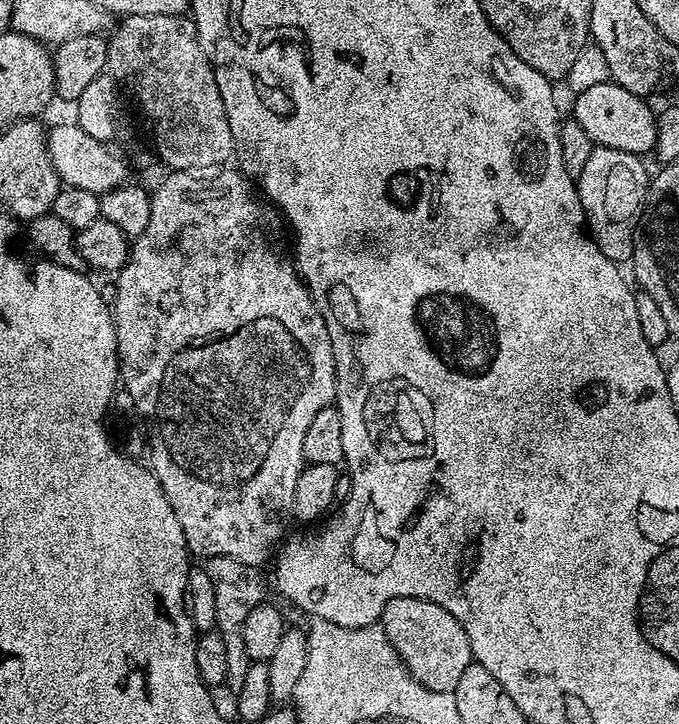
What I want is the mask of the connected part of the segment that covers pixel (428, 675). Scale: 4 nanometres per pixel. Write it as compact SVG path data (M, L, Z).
M394 598L386 602L382 627L388 641L400 655L401 664L408 667L409 674L435 692L455 693L466 666L474 663L470 638L466 638L462 622L458 622L450 610L442 610L442 606L429 600Z

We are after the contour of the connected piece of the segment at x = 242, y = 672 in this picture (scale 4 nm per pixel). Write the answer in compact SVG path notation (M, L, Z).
M225 556L207 557L203 570L206 574L210 574L210 582L214 582L216 609L218 609L215 631L220 633L226 644L227 671L223 687L229 688L229 693L235 694L238 690L242 690L242 682L246 679L246 670L250 663L246 654L246 642L242 642L242 626L246 626L250 610L254 610L254 606L265 603L266 600L264 576L260 573L263 571L255 564L238 562L238 558Z

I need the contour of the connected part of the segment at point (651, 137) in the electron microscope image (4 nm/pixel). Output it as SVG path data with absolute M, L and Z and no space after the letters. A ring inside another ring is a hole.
M609 82L575 93L574 99L576 105L573 106L571 115L578 122L578 126L582 126L593 145L626 150L638 157L655 149L657 113L652 112L645 97L630 94L630 90Z

